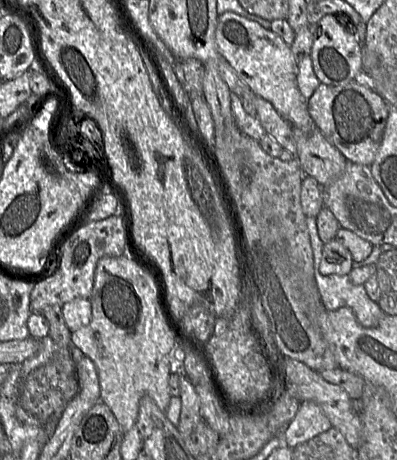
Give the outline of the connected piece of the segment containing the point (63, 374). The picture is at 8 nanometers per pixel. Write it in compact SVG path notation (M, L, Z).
M49 305L41 313L49 323L49 336L57 344L57 358L43 365L25 378L19 377L19 405L30 415L39 420L40 426L47 431L49 438L56 429L58 420L69 402L78 394L79 383L76 375L76 364L71 355L72 332L65 323L62 306Z

